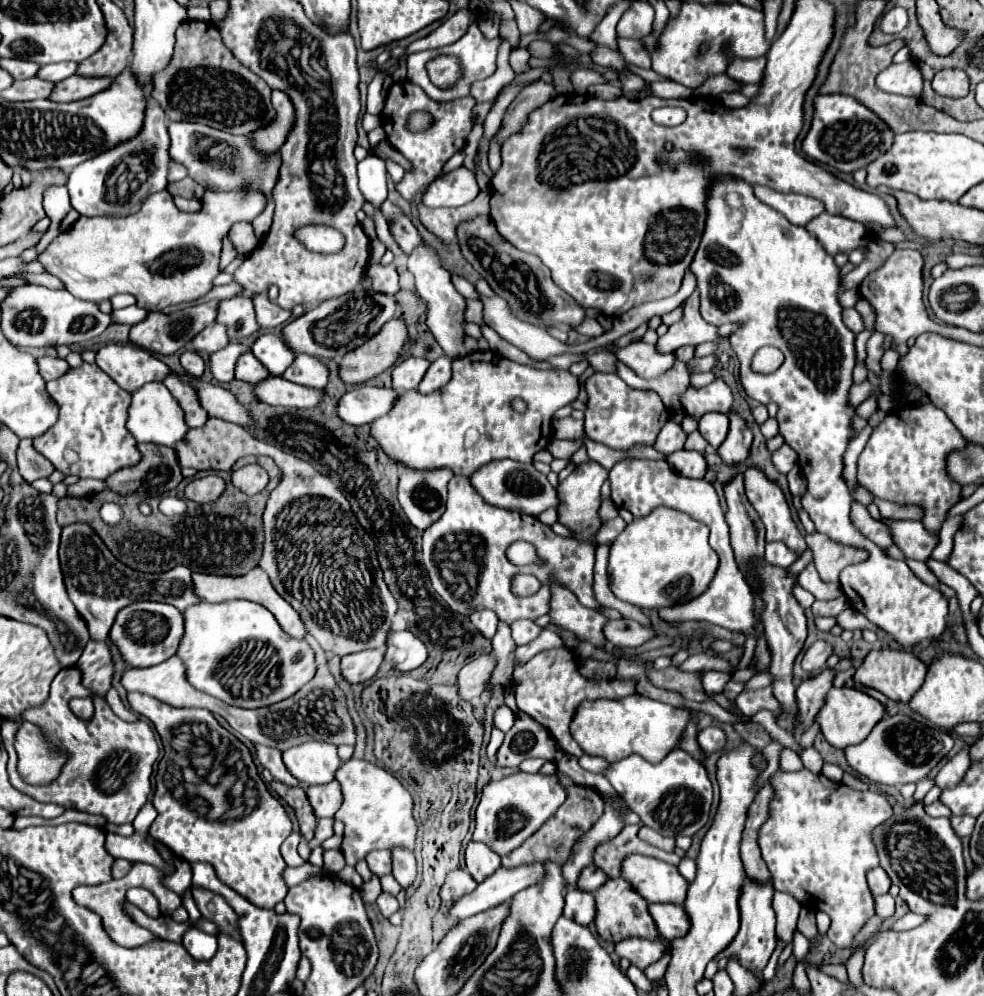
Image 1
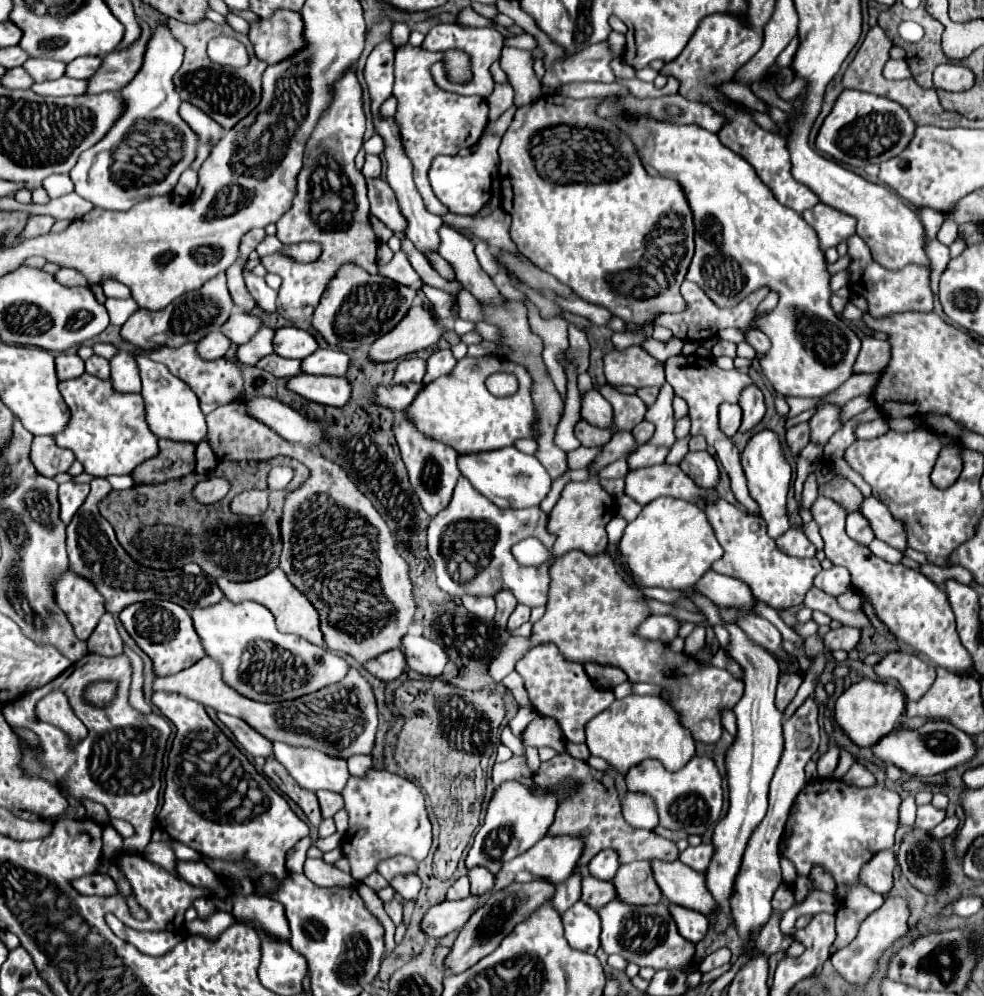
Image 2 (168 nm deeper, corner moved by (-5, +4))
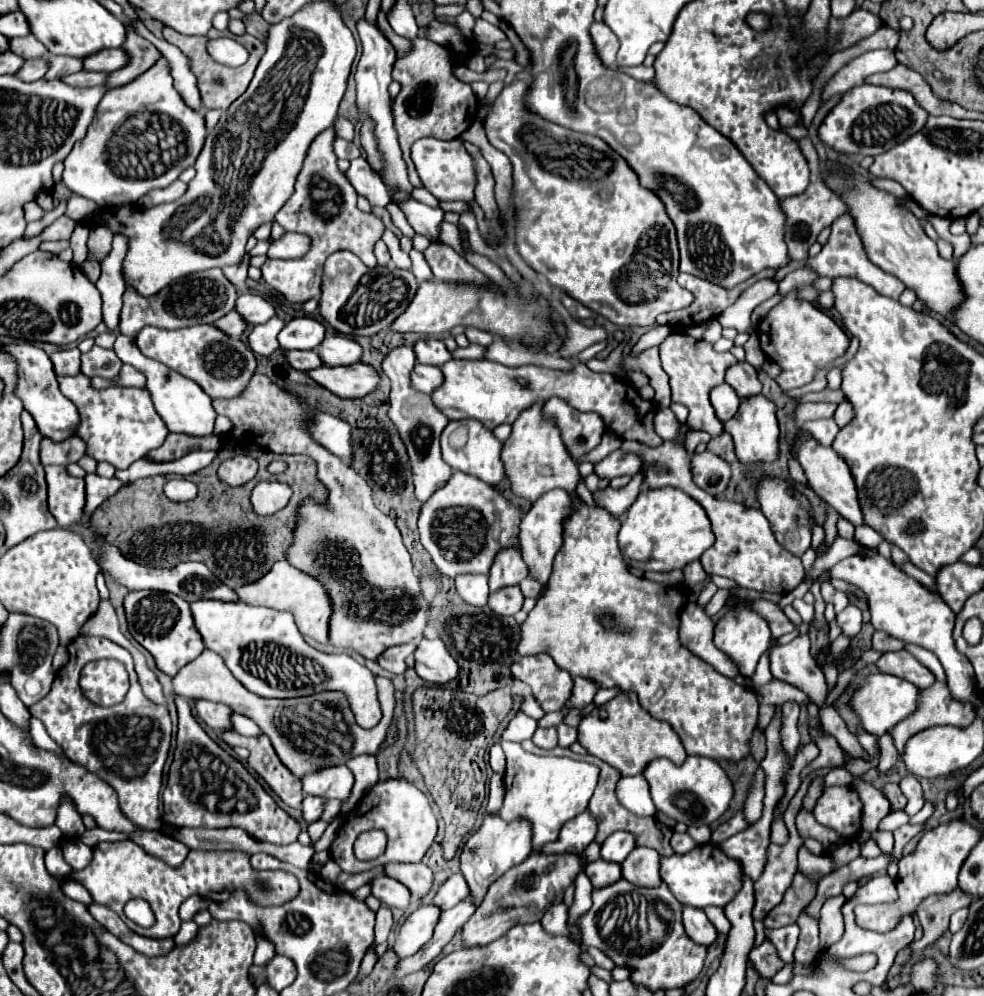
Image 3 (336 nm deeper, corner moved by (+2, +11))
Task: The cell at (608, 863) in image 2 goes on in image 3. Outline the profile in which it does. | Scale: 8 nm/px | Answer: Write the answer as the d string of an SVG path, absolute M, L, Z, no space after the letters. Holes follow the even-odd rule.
M616 831L602 843L602 859L622 863L634 847L636 847L634 835L630 835L628 831Z

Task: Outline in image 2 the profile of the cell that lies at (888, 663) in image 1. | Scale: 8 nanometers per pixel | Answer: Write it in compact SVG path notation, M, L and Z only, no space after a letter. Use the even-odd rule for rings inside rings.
M889 652L875 664L879 678L893 678L903 686L907 700L921 698L935 682L935 666L905 652Z

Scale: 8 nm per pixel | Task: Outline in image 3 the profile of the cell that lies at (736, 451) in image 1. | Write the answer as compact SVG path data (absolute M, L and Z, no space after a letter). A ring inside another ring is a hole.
M738 361L738 363L734 363L734 367L726 369L724 381L734 387L738 397L758 395L762 391L762 383L756 377L756 369L746 361Z

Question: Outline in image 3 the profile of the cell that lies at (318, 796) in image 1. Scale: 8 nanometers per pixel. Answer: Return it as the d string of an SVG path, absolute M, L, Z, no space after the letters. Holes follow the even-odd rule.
M312 795L304 797L304 801L302 801L302 819L306 823L318 821L322 811L324 811L324 799L322 797L312 797Z

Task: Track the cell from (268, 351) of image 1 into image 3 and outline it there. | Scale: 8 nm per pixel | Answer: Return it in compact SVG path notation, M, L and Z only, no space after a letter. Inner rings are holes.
M298 317L286 323L286 327L278 335L278 341L280 347L286 351L316 349L324 337L326 337L326 327L320 321L312 317Z

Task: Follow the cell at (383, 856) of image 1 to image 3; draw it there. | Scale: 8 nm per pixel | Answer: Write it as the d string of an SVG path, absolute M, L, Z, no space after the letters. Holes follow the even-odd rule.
M390 863L386 865L386 875L408 887L416 899L426 897L434 881L432 869L424 863Z

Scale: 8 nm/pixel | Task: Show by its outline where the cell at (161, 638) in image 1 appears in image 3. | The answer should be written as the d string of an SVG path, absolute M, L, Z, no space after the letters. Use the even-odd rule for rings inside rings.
M130 591L126 595L124 609L126 609L128 629L130 629L132 637L144 649L148 649L152 653L160 671L174 677L186 663L190 663L204 651L202 637L200 637L198 629L194 627L190 605L182 597L170 595L164 591ZM154 603L156 603L156 625L154 625L154 615L150 615L150 609Z

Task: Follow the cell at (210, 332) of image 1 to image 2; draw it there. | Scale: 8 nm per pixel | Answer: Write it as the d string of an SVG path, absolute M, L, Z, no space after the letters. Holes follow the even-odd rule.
M233 312L229 316L229 322L225 322L225 326L221 326L221 330L225 330L225 338L229 338L233 344L249 342L249 338L259 328L261 328L261 320L253 314L245 314L245 312Z

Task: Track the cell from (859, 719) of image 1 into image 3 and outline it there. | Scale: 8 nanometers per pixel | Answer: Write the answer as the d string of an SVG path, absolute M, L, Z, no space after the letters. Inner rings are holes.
M874 673L874 675L868 675L868 681L864 683L864 687L860 687L854 693L852 707L858 713L862 727L868 733L880 737L888 733L896 723L906 719L906 715L912 715L916 711L918 695L920 695L920 689L912 687L910 681L894 677L894 675L886 675L886 673Z

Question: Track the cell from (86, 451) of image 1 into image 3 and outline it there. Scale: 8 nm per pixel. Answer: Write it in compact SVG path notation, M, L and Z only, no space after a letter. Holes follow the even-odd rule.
M74 375L74 377L58 377L62 393L78 407L80 411L80 425L78 425L78 435L86 441L88 445L88 455L94 457L96 461L108 461L116 469L126 469L130 463L146 457L152 449L160 447L170 431L166 431L166 423L162 423L162 417L158 411L154 411L154 403L150 399L150 391L146 389L136 389L136 387L108 387L102 391L96 391L90 387L90 379L86 375Z

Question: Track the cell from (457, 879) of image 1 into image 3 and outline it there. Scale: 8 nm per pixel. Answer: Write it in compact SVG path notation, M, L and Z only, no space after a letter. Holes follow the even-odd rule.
M456 873L456 875L452 875L452 877L438 889L438 893L436 893L436 897L434 897L434 905L438 905L440 911L446 911L446 909L458 905L462 899L466 899L468 893L470 893L470 889L468 889L464 877L462 877L460 873Z

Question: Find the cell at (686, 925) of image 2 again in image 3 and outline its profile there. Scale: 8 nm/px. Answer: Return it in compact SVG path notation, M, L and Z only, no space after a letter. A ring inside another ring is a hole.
M684 907L684 929L688 937L700 945L712 945L714 939L718 937L716 927L708 921L702 909L696 907Z

